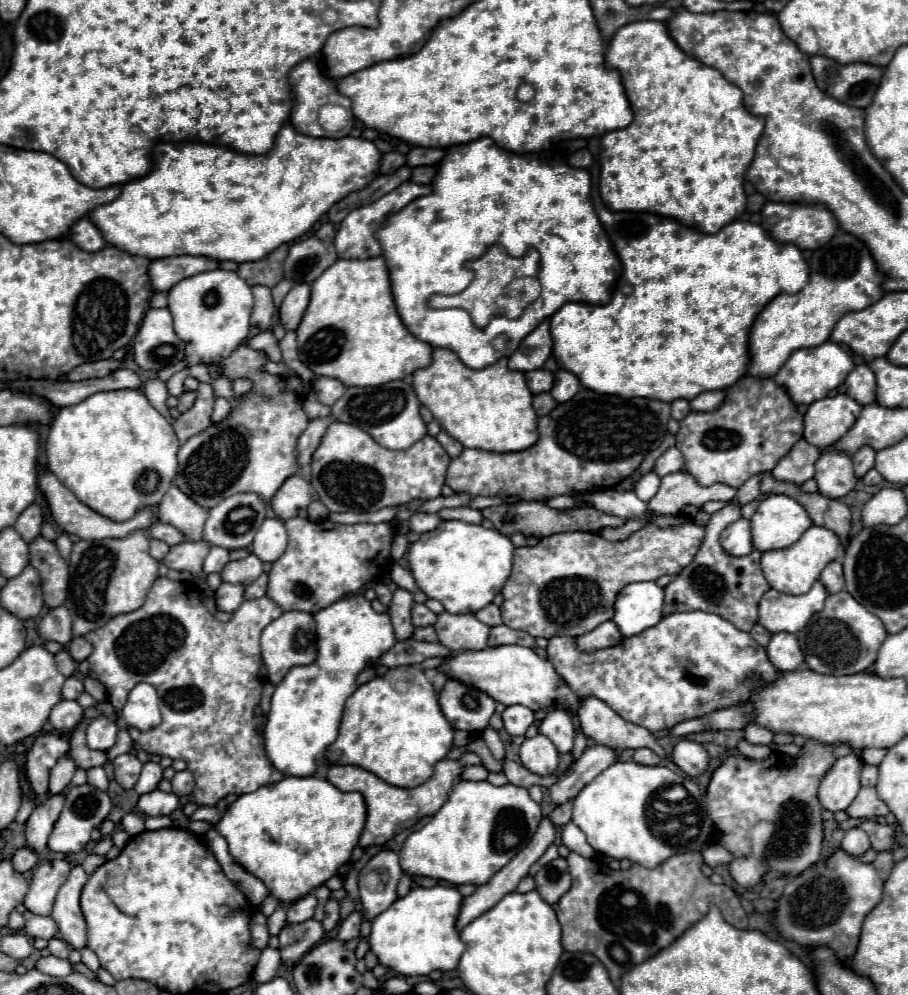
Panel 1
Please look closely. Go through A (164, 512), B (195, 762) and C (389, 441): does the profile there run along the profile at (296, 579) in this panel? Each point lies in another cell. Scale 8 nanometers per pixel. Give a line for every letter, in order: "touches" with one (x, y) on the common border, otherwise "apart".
A: apart
B: touches (274, 602)
C: apart

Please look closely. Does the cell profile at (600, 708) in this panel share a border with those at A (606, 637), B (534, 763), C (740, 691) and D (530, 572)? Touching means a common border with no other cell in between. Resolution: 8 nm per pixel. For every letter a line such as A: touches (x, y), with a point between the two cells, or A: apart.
A: apart
B: apart
C: touches (619, 714)
D: apart

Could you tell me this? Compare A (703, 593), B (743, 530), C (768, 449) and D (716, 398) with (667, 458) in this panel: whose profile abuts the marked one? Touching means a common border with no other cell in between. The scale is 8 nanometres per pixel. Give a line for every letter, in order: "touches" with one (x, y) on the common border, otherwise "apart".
A: apart
B: apart
C: touches (681, 454)
D: apart

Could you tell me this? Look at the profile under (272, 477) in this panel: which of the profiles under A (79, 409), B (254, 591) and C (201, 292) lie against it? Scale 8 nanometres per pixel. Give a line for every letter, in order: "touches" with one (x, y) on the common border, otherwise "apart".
A: touches (177, 463)
B: apart
C: touches (231, 353)

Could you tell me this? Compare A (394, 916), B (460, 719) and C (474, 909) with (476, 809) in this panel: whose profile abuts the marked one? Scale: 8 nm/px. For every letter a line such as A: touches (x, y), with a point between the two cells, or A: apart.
A: touches (448, 884)
B: apart
C: touches (515, 854)

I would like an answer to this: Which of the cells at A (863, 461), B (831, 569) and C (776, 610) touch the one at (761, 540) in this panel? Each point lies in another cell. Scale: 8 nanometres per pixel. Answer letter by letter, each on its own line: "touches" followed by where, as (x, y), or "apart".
A: apart
B: apart
C: apart

